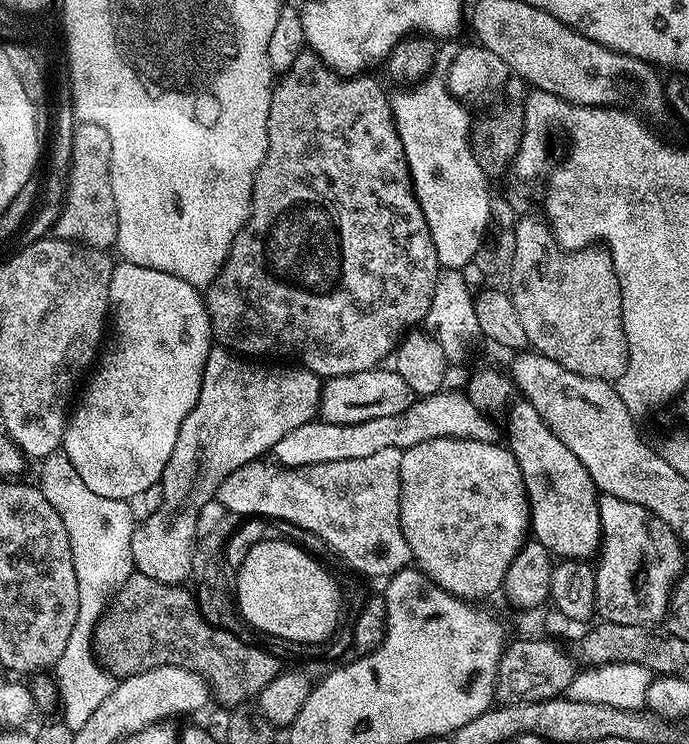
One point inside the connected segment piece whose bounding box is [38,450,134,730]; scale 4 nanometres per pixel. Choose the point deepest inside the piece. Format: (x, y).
(100, 529)

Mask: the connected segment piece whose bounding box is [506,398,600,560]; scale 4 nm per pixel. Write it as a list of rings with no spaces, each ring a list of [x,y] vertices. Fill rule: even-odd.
[[[523,398],[517,399],[517,404],[508,412],[508,440],[506,439],[506,447],[514,454],[514,458],[518,462],[518,466],[522,472],[522,482],[524,489],[528,495],[528,519],[530,521],[531,535],[542,546],[546,546],[546,550],[552,553],[553,557],[563,558],[566,560],[588,560],[597,555],[600,546],[600,496],[597,488],[587,473],[587,468],[555,437],[546,422],[539,416],[537,410],[530,404],[528,400]]]

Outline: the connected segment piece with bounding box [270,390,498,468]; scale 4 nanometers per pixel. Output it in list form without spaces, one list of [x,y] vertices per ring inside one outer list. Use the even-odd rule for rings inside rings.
[[[441,390],[432,396],[416,398],[408,409],[384,418],[372,418],[353,425],[334,425],[321,418],[314,419],[309,424],[298,426],[298,430],[290,430],[290,434],[286,434],[286,438],[279,440],[272,448],[270,456],[276,459],[273,461],[281,468],[301,468],[322,462],[347,462],[350,458],[366,458],[391,448],[403,450],[418,446],[418,442],[430,442],[430,438],[453,436],[494,444],[498,436],[495,426],[488,420],[491,419],[479,408],[475,408],[463,391]]]

